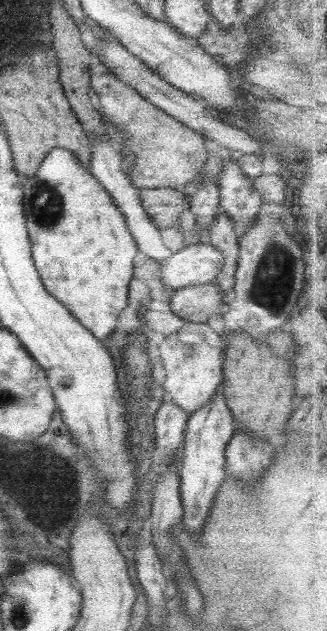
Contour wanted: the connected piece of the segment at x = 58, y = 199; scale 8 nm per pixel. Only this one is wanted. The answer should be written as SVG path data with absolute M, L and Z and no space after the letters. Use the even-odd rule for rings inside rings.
M54 147L46 154L33 176L18 178L31 257L47 293L62 303L87 331L102 341L118 327L120 311L129 304L132 294L128 284L133 280L131 273L134 268L131 263L138 249L127 232L123 214L111 196L89 174L87 168L79 165L75 155L60 147Z

